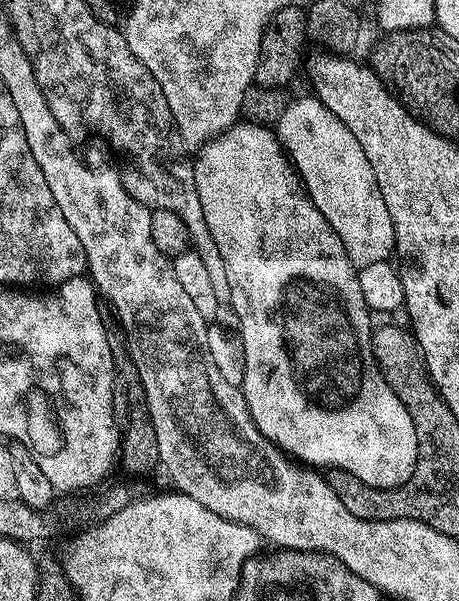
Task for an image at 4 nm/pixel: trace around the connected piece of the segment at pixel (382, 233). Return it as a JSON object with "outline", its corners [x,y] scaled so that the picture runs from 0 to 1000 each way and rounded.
{"outline":[[[684,161],[671,165],[636,165],[625,173],[612,198],[597,210],[610,243],[636,268],[645,280],[645,290],[654,295],[664,318],[671,319],[680,338],[719,368],[719,381],[736,388],[745,408],[754,414],[758,431],[767,443],[782,448],[797,441],[815,441],[815,434],[847,436],[863,416],[863,396],[858,394],[858,374],[850,361],[850,348],[841,348],[841,334],[832,334],[832,314],[824,314],[824,301],[806,281],[806,268],[797,268],[797,255],[789,255],[789,241],[780,241],[780,228],[702,175]]]}

